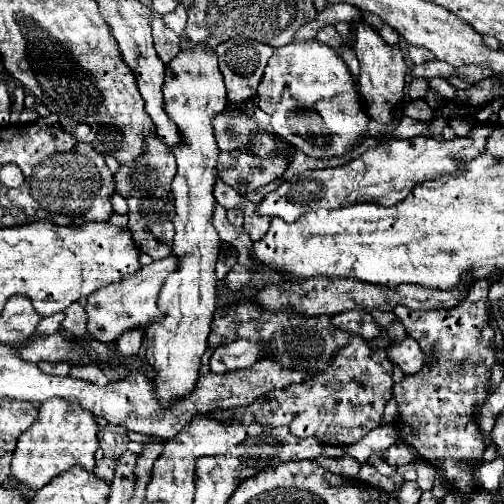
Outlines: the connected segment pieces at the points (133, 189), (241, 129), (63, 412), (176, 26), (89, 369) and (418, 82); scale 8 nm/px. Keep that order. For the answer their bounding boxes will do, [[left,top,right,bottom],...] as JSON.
[[114,139,176,259],[214,111,272,151],[12,399,98,489],[162,5,186,33],[70,365,108,385],[408,79,430,99]]

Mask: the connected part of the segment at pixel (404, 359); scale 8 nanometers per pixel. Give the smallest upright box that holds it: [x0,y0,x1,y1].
[388,337,428,375]

